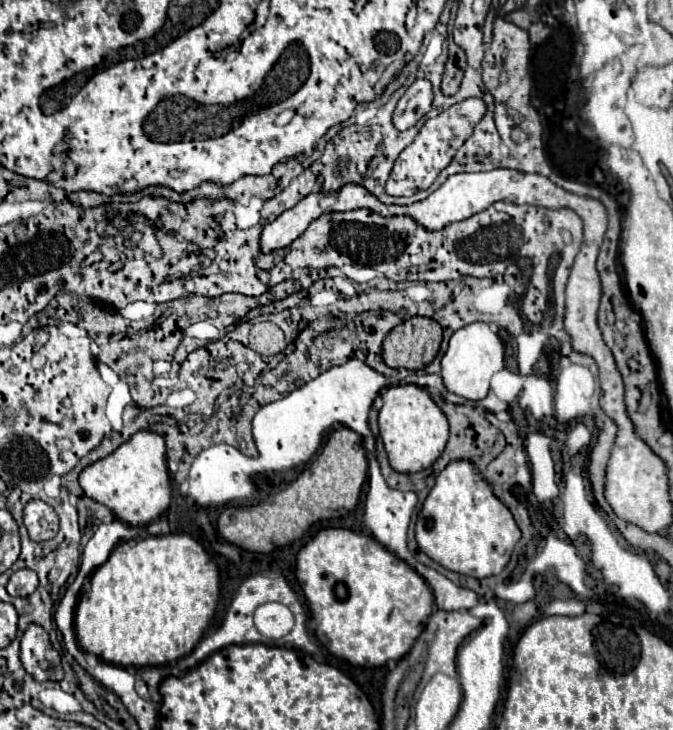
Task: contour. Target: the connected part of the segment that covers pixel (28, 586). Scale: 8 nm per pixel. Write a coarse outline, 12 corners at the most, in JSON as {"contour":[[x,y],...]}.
{"contour":[[29,568],[11,574],[7,592],[27,598],[39,586],[39,578]]}

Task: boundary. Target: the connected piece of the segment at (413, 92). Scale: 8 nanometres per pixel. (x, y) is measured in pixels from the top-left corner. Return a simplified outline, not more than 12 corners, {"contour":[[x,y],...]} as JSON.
{"contour":[[417,78],[401,96],[393,124],[415,126],[433,104],[429,80]]}

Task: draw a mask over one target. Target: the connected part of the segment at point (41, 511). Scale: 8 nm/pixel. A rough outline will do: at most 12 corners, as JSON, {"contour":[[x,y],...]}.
{"contour":[[31,500],[23,522],[31,540],[59,532],[59,516],[43,500]]}

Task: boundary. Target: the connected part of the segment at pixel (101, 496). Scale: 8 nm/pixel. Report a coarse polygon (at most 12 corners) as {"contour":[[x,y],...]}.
{"contour":[[139,430],[79,484],[131,526],[169,508],[163,436]]}

